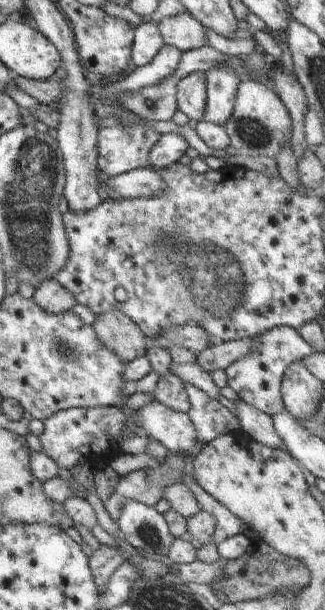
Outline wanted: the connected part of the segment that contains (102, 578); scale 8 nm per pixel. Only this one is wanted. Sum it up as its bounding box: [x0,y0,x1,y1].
[89,545,125,591]

